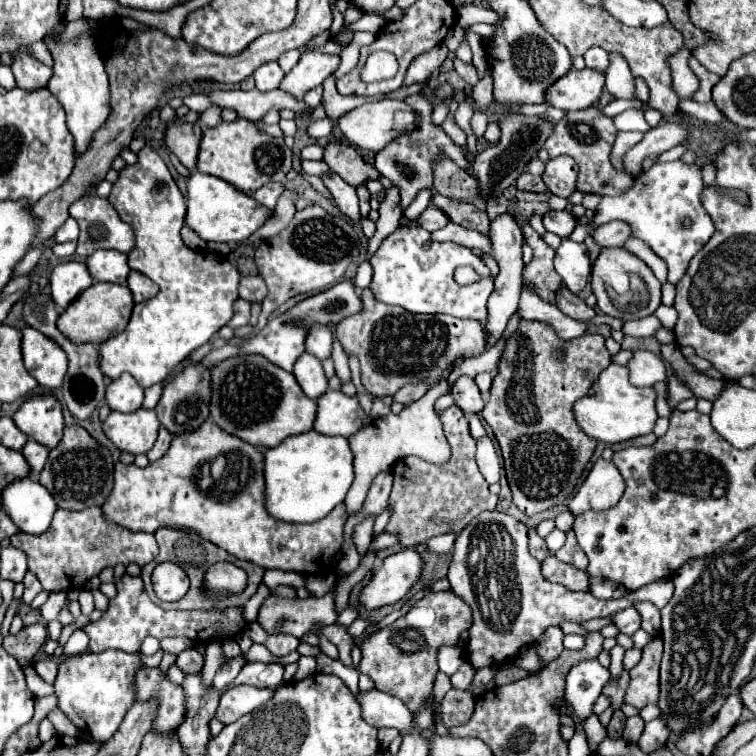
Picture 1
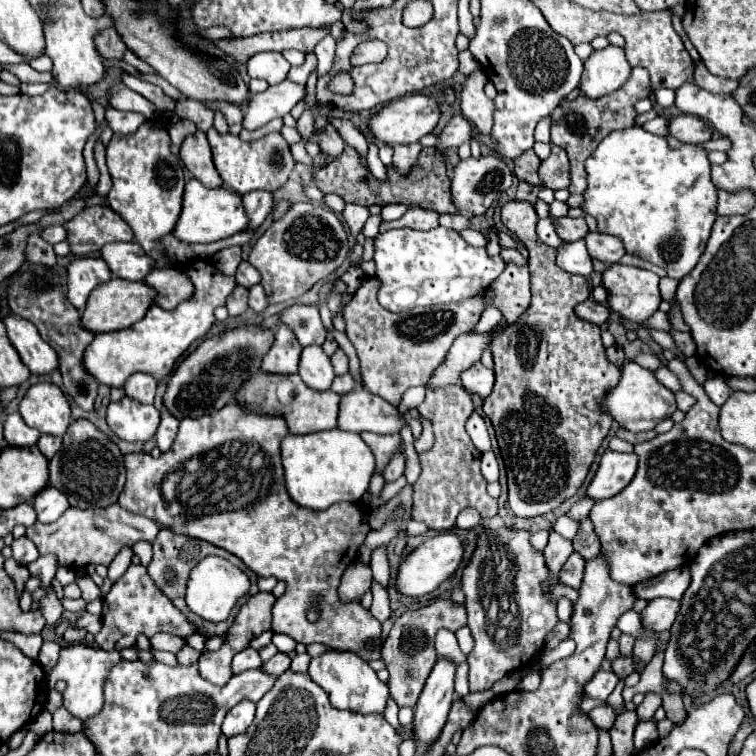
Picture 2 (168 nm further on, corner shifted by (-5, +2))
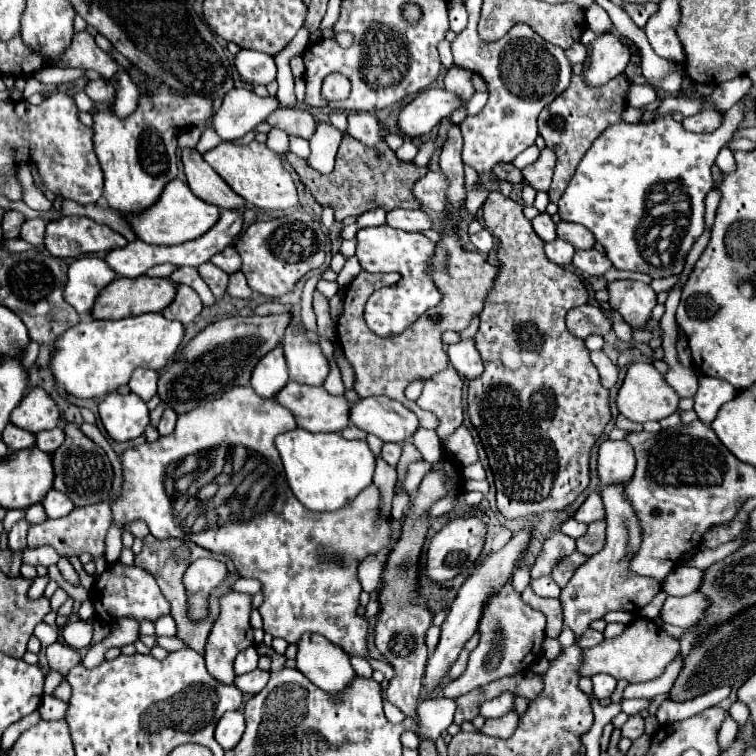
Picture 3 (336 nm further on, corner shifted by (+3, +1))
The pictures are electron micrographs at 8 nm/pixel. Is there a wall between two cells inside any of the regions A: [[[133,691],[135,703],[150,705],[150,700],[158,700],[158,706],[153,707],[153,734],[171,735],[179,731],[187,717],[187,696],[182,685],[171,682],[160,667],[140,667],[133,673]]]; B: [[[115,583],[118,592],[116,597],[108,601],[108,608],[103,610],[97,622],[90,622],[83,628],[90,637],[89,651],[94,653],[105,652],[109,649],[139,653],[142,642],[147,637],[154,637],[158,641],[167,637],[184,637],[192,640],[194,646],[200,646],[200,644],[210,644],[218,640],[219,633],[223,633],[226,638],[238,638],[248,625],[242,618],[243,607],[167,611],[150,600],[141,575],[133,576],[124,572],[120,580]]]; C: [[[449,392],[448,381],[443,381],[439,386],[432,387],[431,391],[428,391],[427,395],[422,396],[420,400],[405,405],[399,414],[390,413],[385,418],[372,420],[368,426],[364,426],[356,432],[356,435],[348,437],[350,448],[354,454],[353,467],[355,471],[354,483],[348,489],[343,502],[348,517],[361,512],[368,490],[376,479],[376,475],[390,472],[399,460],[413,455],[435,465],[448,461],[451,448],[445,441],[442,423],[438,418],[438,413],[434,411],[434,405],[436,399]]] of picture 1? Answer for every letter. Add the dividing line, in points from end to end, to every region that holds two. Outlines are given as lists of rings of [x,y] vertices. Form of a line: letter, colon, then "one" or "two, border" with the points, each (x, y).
A: one
B: one
C: one

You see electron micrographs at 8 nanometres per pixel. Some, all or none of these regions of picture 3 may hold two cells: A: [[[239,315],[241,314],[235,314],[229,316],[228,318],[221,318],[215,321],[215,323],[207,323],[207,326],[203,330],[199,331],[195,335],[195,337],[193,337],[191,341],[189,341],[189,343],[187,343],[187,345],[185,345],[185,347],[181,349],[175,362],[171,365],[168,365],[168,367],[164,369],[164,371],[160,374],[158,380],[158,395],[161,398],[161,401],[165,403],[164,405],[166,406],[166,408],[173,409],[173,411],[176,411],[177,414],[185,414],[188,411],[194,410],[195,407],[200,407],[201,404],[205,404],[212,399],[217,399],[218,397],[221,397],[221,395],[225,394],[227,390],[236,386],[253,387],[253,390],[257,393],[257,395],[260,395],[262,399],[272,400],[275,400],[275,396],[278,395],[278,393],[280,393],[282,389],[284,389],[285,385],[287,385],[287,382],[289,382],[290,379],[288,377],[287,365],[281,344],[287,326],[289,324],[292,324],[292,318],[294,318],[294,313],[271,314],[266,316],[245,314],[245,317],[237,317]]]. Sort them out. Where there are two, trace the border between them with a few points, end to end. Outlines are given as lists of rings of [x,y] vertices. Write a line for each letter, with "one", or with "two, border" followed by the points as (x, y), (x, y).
A: two, border (280, 345), (271, 349), (256, 363), (250, 375), (250, 385)

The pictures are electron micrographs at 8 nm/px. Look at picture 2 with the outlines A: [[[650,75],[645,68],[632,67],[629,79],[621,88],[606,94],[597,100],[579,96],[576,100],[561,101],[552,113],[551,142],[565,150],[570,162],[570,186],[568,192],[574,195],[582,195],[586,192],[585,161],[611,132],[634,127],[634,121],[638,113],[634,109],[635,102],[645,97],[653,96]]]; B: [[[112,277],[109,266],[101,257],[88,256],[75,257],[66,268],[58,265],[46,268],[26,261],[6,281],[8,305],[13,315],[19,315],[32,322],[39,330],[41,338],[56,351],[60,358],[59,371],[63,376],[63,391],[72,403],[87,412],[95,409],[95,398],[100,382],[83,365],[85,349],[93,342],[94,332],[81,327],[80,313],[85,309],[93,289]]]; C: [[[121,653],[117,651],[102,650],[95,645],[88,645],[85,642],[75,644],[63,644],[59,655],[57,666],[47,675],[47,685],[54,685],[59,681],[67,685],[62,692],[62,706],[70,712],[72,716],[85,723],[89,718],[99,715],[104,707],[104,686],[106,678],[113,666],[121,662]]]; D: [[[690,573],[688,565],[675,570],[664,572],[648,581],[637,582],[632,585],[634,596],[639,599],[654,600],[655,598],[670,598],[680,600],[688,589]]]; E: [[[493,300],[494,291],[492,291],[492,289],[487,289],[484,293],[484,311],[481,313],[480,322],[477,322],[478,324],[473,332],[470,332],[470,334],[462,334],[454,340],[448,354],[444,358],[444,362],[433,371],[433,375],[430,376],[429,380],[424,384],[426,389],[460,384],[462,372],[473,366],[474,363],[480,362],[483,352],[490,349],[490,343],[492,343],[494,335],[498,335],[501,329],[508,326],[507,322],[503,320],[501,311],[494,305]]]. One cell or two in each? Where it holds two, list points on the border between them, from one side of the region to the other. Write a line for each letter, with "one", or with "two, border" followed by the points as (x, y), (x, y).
A: one
B: two, border (66, 268), (66, 298), (80, 312)
C: one
D: one
E: two, border (502, 319), (483, 333), (470, 333)

